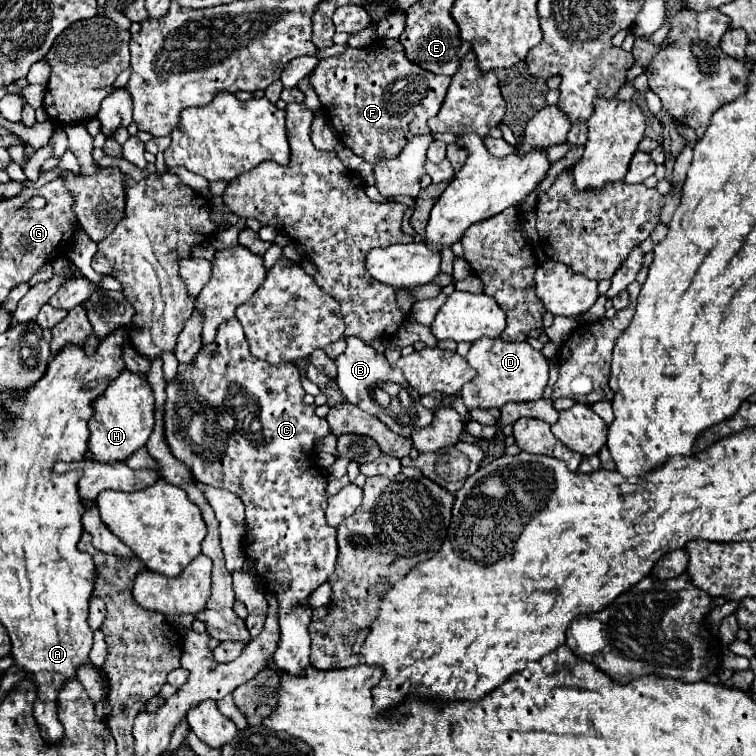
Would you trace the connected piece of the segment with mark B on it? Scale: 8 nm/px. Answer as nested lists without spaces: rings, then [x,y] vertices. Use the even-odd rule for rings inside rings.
[[[348,336],[348,346],[346,346],[344,354],[340,354],[340,356],[336,358],[336,368],[338,368],[336,384],[338,384],[340,392],[346,396],[346,400],[348,400],[350,404],[356,404],[356,406],[362,408],[364,412],[368,412],[368,414],[380,418],[392,432],[396,432],[396,434],[400,434],[400,436],[404,436],[404,438],[410,438],[416,428],[430,426],[434,412],[432,412],[432,410],[426,410],[424,406],[420,406],[420,394],[416,394],[416,392],[408,386],[408,382],[404,380],[404,376],[402,376],[398,370],[394,370],[394,368],[386,362],[384,354],[378,354],[372,346],[364,344],[360,338]],[[384,382],[398,382],[402,388],[406,388],[406,390],[410,392],[412,402],[414,402],[414,410],[416,410],[416,414],[414,414],[414,418],[410,420],[410,424],[398,424],[398,422],[396,422],[392,416],[388,416],[388,414],[380,408],[380,404],[374,400],[374,394],[372,394],[374,388],[378,388],[378,386],[384,384]]]

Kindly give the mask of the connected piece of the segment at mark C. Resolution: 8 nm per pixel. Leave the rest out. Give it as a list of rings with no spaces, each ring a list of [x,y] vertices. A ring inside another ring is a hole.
[[[230,318],[218,328],[216,340],[202,346],[194,362],[178,368],[176,380],[166,386],[164,404],[164,428],[166,442],[172,454],[182,460],[196,476],[196,480],[226,488],[236,494],[246,508],[246,538],[242,542],[246,558],[254,564],[260,580],[278,598],[278,622],[280,622],[280,646],[274,654],[274,664],[290,674],[302,674],[310,664],[310,632],[312,606],[300,604],[310,598],[310,594],[336,570],[338,546],[336,528],[326,524],[326,472],[314,462],[316,460],[316,440],[330,434],[328,420],[314,414],[316,406],[304,404],[304,388],[300,372],[294,364],[284,362],[272,366],[250,354],[248,342],[244,340],[242,324],[238,318]],[[230,388],[238,392],[230,396]]]

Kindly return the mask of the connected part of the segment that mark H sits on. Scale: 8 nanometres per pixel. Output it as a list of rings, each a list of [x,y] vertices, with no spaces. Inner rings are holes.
[[[122,370],[122,374],[110,382],[106,392],[94,402],[94,416],[90,418],[88,450],[96,462],[122,462],[140,450],[154,428],[154,396],[140,374]]]

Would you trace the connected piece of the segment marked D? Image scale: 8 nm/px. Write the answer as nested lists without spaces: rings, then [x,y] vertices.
[[[480,338],[472,344],[468,364],[478,372],[476,378],[464,384],[460,398],[468,410],[500,408],[506,402],[532,402],[542,398],[548,384],[548,360],[528,342],[504,342],[500,338]]]

